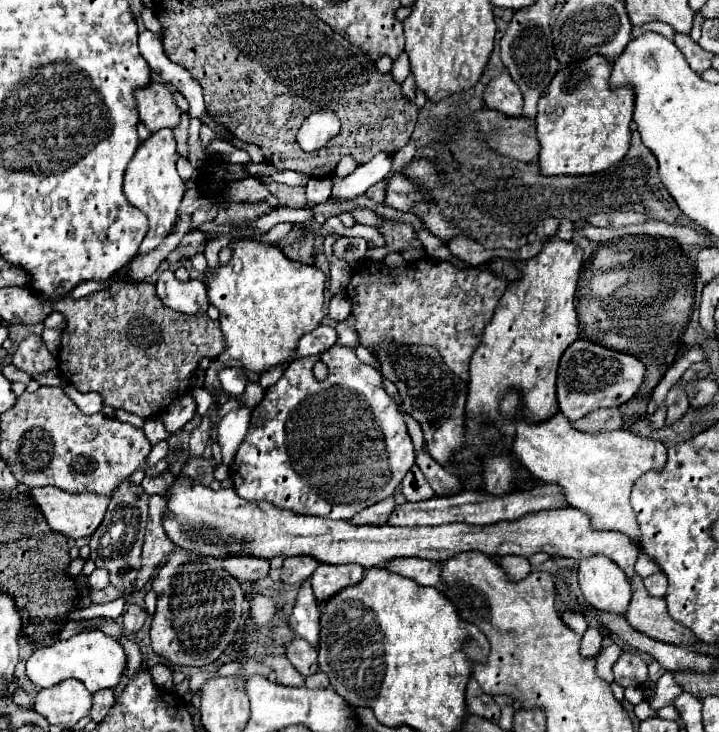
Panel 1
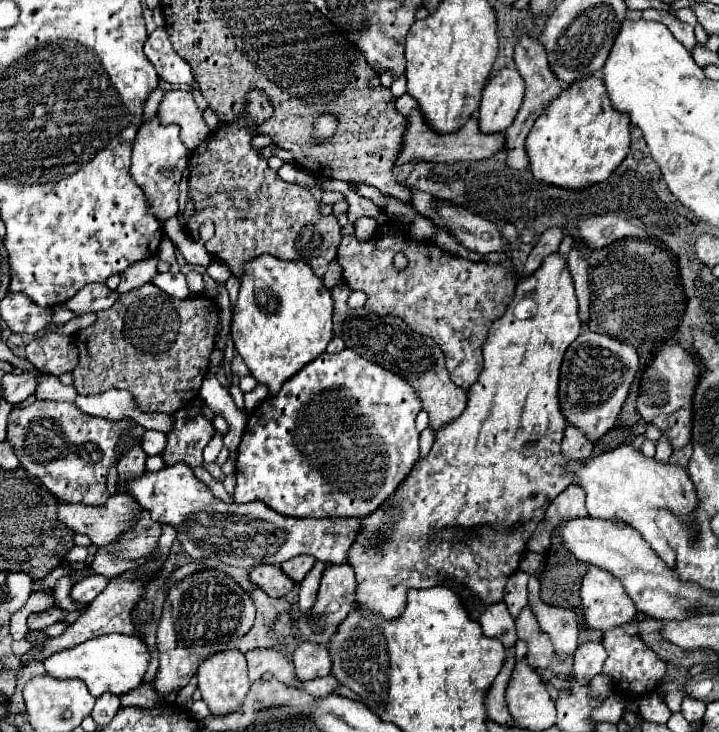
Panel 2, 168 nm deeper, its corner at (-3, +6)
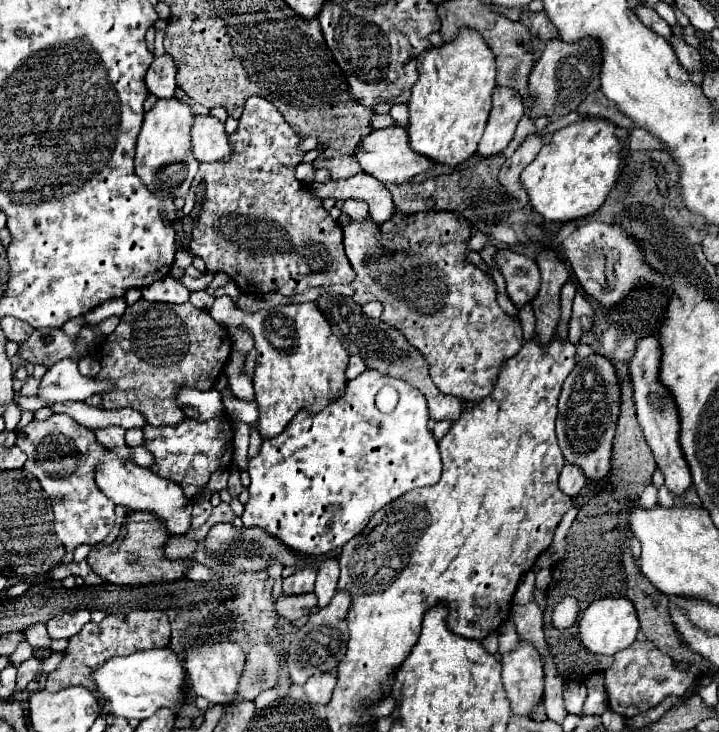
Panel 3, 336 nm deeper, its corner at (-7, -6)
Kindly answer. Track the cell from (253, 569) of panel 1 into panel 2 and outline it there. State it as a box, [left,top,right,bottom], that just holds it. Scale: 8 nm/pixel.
[249,566,293,598]

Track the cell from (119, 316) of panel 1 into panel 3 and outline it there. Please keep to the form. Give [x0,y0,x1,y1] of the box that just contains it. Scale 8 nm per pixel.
[95,300,231,426]

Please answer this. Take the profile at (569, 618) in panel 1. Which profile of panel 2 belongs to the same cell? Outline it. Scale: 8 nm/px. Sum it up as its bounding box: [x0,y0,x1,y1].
[529,578,579,660]

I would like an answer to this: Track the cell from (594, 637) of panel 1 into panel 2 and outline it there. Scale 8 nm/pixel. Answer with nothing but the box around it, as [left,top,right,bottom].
[573,642,607,682]

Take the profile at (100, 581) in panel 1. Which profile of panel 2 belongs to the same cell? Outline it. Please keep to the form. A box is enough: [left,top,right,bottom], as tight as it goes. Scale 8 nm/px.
[71,574,109,604]

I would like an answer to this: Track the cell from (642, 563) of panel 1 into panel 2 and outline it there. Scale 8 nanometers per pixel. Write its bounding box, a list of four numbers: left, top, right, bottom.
[567,446,697,568]

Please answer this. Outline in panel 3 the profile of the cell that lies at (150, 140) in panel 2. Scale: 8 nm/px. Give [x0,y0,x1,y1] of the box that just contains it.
[135,98,199,198]

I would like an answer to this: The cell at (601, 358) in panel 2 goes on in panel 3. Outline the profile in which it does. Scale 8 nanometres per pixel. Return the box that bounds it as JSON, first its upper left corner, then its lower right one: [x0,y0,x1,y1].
[557,354,621,480]

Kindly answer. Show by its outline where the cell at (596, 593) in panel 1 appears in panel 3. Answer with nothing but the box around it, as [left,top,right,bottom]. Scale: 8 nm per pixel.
[579,598,639,654]

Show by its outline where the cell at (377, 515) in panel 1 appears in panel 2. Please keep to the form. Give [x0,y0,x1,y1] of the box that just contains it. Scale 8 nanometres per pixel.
[421,428,435,458]

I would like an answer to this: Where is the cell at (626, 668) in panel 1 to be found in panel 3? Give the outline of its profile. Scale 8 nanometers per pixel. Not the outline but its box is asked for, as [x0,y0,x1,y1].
[605,642,699,716]

